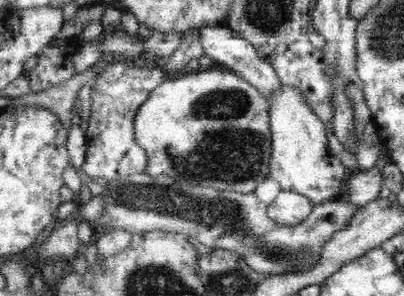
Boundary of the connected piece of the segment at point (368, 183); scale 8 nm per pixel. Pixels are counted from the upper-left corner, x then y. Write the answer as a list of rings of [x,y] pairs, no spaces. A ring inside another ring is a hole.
[[[371,167],[365,171],[356,170],[351,179],[347,179],[347,201],[361,207],[365,203],[380,197],[384,189],[384,170]]]

